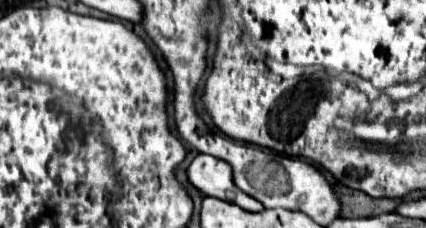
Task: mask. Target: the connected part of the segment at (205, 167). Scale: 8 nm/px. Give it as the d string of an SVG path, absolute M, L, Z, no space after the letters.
M197 155L191 161L187 175L189 175L189 181L207 197L217 197L217 199L223 199L229 203L237 203L245 211L261 211L263 209L263 205L257 199L245 195L233 183L231 167L217 157Z

